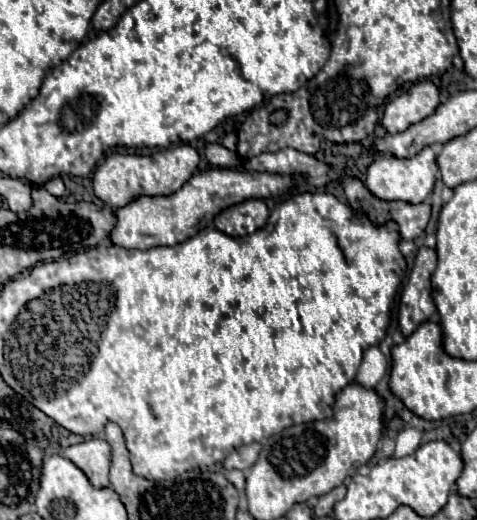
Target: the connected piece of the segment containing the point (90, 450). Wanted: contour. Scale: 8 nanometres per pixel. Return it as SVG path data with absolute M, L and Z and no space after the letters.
M92 438L64 450L64 456L72 460L90 480L94 488L108 488L108 468L110 468L110 446L106 440Z

